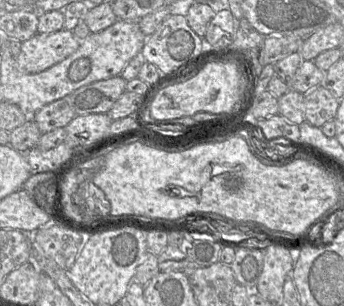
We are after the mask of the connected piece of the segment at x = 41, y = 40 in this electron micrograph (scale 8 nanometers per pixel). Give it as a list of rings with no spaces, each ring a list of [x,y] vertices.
[[[66,29],[48,34],[36,33],[22,42],[16,58],[18,69],[28,74],[45,71],[73,54],[81,41]]]

